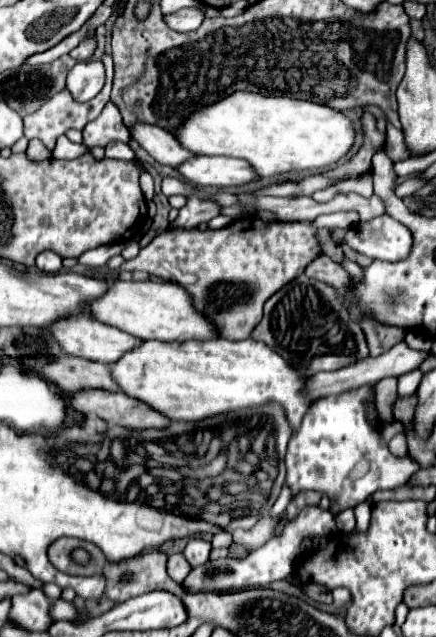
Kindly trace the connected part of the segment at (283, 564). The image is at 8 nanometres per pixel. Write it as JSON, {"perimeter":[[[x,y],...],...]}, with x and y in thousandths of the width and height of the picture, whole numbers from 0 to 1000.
{"perimeter":[[[706,793],[693,805],[683,805],[670,818],[651,821],[651,830],[642,840],[628,840],[615,852],[606,852],[596,862],[573,868],[564,878],[491,878],[477,881],[431,900],[417,922],[427,928],[546,928],[560,922],[615,922],[628,912],[656,909],[674,900],[683,887],[683,874],[693,871],[688,852],[697,843],[739,840],[752,843],[771,837],[771,818],[766,808],[752,799],[739,799],[734,793]]]}

